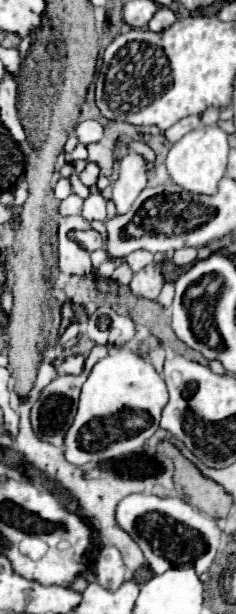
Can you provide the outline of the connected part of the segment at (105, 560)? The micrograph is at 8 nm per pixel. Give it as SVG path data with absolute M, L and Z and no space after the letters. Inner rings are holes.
M103 546L93 570L97 574L97 582L101 580L101 586L107 590L117 590L127 580L127 568L121 552L113 546Z

